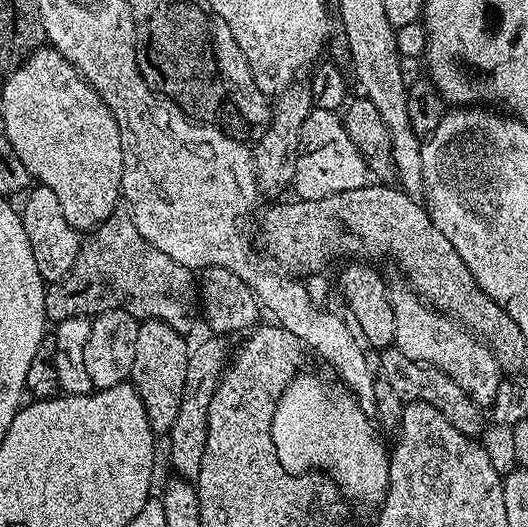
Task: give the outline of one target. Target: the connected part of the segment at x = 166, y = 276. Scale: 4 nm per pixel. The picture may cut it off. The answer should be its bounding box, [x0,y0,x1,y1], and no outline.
[45,207,201,335]

